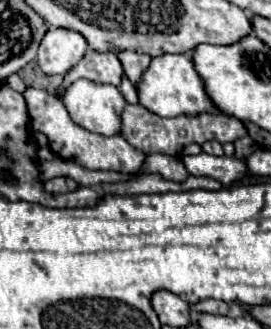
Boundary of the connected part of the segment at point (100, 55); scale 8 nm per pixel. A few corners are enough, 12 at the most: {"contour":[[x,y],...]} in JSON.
{"contour":[[87,50],[65,74],[59,92],[77,78],[119,86],[123,68],[115,52]]}

